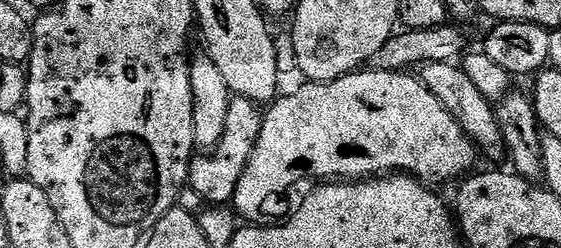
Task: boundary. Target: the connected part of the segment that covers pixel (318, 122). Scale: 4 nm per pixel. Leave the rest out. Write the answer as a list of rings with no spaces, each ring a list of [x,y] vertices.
[[[358,70],[326,84],[305,82],[302,85],[302,88],[295,89],[290,96],[282,95],[274,100],[272,104],[268,105],[267,111],[264,113],[259,142],[255,144],[255,150],[247,164],[247,170],[243,172],[243,178],[239,180],[239,186],[231,201],[232,207],[242,221],[253,226],[272,226],[278,223],[282,219],[281,203],[284,202],[285,195],[296,184],[301,184],[304,180],[317,180],[313,182],[360,182],[380,178],[386,174],[404,174],[413,177],[414,180],[421,181],[426,186],[438,186],[437,184],[445,184],[448,180],[458,179],[457,181],[460,181],[466,174],[474,171],[473,163],[479,160],[476,146],[465,136],[465,131],[461,129],[459,122],[455,122],[455,118],[451,118],[451,114],[447,114],[443,102],[439,102],[439,98],[435,94],[431,94],[431,90],[427,90],[427,86],[421,83],[416,75],[403,72],[382,72],[380,70]]]

